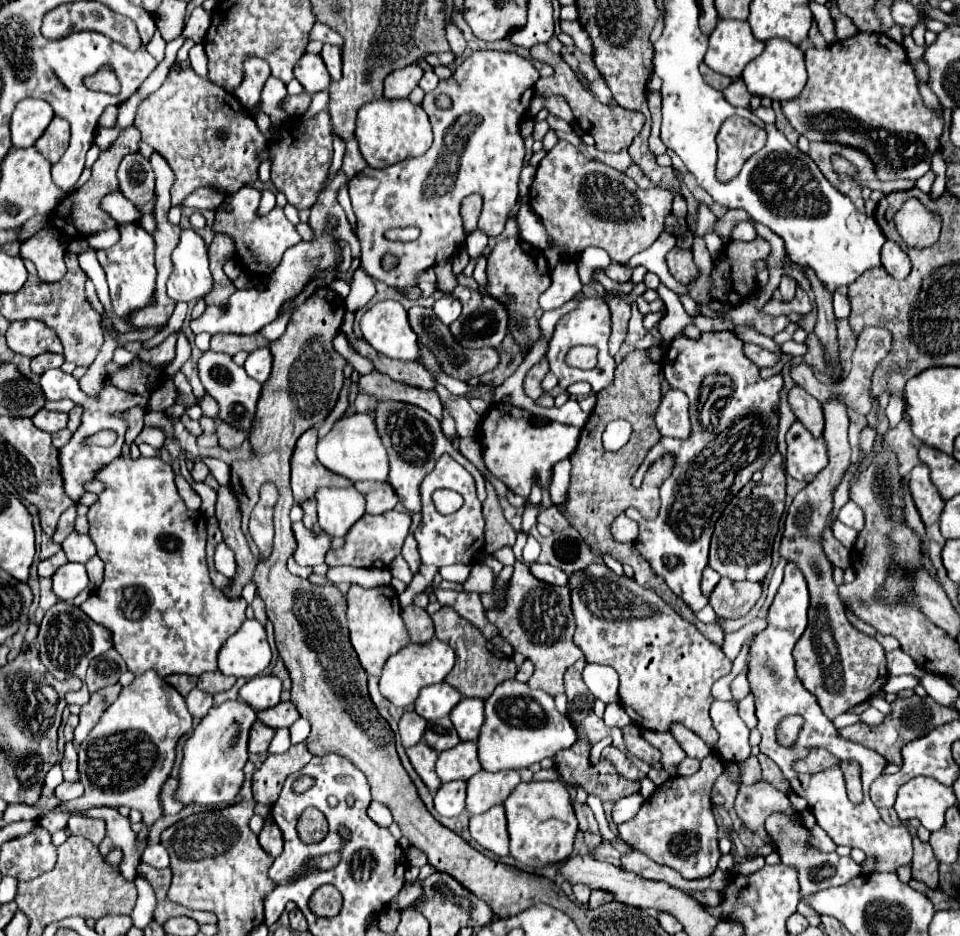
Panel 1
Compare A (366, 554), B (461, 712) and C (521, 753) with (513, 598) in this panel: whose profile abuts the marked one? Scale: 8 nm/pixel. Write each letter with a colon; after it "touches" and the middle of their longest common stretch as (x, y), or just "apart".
A: apart
B: apart
C: touches (540, 689)

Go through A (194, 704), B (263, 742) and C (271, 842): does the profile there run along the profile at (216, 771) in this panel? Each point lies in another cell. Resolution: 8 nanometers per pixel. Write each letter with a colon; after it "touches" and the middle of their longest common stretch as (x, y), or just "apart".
A: touches (209, 710)
B: touches (249, 736)
C: apart

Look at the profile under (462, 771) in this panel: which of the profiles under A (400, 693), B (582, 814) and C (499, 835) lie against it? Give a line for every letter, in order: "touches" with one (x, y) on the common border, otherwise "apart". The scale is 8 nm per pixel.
A: apart
B: apart
C: apart

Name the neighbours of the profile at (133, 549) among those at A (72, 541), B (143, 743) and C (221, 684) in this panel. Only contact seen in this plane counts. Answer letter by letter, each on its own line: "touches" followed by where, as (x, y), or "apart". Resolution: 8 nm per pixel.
A: touches (92, 542)
B: touches (151, 670)
C: touches (207, 671)

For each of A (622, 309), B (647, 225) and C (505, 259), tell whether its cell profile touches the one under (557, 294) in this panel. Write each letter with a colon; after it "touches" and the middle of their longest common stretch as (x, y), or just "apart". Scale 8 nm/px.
A: apart
B: touches (559, 260)
C: touches (546, 289)

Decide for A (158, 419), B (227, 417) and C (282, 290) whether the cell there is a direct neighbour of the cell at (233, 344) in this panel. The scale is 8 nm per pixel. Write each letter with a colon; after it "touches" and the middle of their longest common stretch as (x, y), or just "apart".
A: apart
B: touches (222, 352)
C: touches (234, 334)

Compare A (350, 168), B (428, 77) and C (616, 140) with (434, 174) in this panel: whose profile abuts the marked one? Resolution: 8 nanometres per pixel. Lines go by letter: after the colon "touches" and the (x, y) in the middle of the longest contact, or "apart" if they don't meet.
A: touches (358, 172)
B: touches (433, 88)
C: touches (533, 86)

